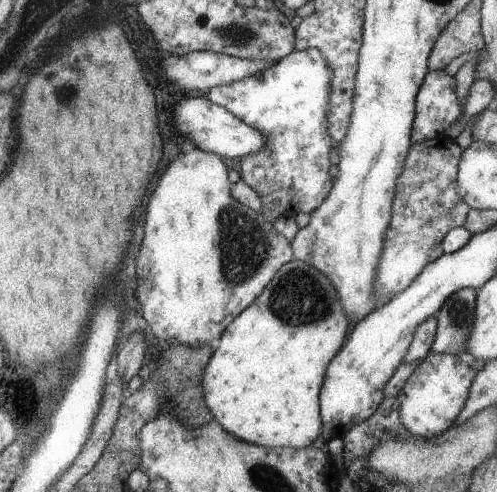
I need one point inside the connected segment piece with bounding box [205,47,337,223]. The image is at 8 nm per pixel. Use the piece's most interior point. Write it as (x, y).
(288, 101)

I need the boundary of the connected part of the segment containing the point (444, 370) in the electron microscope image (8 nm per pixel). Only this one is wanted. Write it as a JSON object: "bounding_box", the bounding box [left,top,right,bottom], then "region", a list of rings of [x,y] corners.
{"bounding_box":[397,353,478,439],"region":[[[430,353],[421,360],[397,396],[402,424],[410,434],[420,439],[430,439],[450,429],[465,405],[477,369],[478,366],[467,358],[444,353]]]}

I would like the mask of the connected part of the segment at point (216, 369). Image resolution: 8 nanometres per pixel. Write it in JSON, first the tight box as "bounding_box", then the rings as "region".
{"bounding_box":[203,259,351,449],"region":[[[300,259],[287,262],[276,272],[274,278],[270,280],[268,286],[262,291],[262,294],[248,308],[245,308],[238,316],[235,316],[234,320],[230,321],[222,336],[215,342],[215,351],[212,353],[203,372],[203,393],[205,403],[213,414],[213,421],[219,422],[223,426],[223,429],[232,436],[244,442],[266,448],[292,447],[293,449],[303,449],[321,444],[323,430],[319,411],[319,394],[328,363],[344,346],[351,328],[347,312],[342,312],[342,304],[338,300],[338,294],[334,292],[330,280],[326,280],[326,278],[327,276],[323,272],[318,271],[317,268],[306,264]]]}

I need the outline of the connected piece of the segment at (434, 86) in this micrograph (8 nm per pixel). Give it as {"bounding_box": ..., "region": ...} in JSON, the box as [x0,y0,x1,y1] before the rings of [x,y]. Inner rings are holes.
{"bounding_box":[411,70,462,144],"region":[[[429,70],[415,98],[411,144],[437,137],[462,116],[455,78],[445,71]]]}

